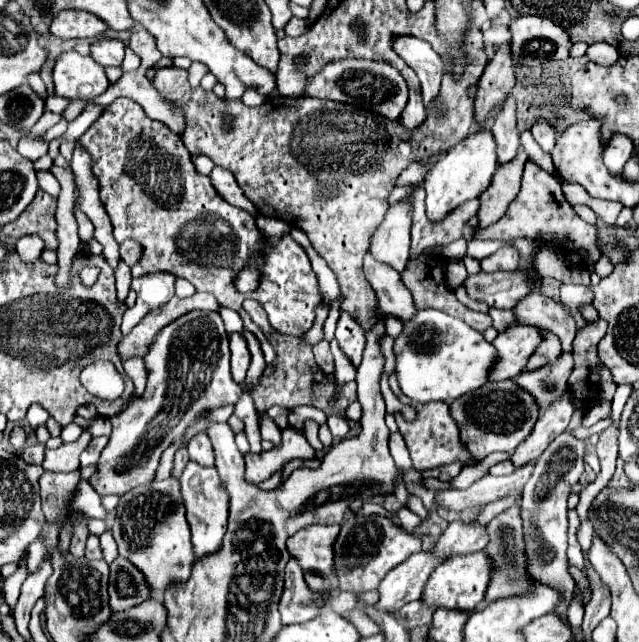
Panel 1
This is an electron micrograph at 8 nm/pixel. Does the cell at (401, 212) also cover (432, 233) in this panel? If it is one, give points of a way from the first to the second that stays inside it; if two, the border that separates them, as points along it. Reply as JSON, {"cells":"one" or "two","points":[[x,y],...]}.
{"cells":"two","points":[[402,273],[407,267],[410,258],[410,231],[413,219],[412,197],[416,189],[419,189],[421,186]]}

